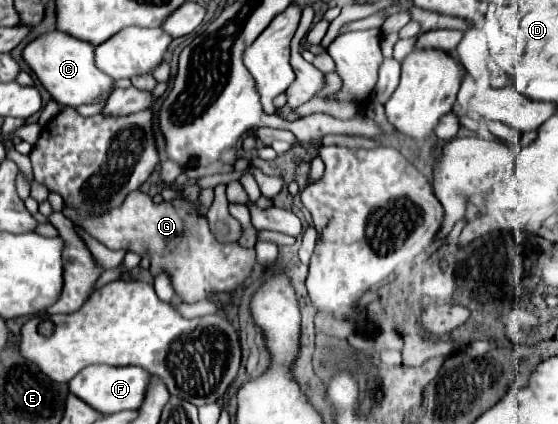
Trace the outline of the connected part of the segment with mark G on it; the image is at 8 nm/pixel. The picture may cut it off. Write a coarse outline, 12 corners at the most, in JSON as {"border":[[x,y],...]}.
{"border":[[213,188],[155,204],[135,190],[121,208],[81,218],[111,250],[151,260],[193,304],[233,292],[255,250],[213,236]]}

